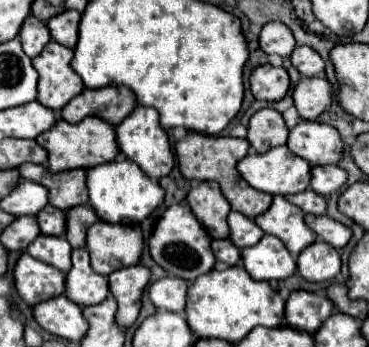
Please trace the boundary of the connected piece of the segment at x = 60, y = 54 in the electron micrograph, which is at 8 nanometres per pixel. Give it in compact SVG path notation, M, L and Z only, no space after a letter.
M50 41L42 49L42 53L32 59L32 65L40 75L36 99L40 105L52 111L60 111L72 97L76 97L84 89L84 83L70 67L72 55L72 49Z

